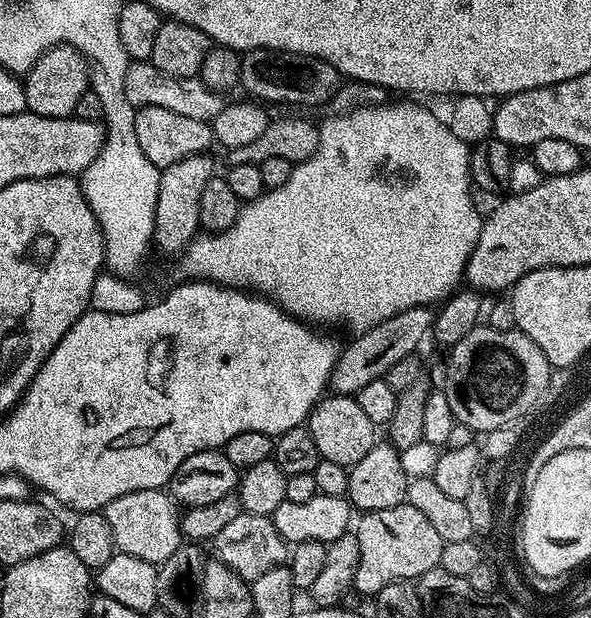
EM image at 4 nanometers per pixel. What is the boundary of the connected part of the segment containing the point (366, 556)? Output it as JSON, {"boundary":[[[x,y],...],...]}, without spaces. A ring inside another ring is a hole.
{"boundary":[[[404,503],[385,507],[385,511],[363,513],[360,518],[359,526],[357,521],[353,529],[357,544],[361,546],[361,563],[353,586],[357,592],[374,595],[381,587],[389,587],[389,583],[418,579],[425,571],[438,566],[443,540],[417,507]]]}

